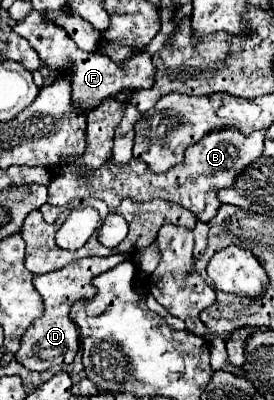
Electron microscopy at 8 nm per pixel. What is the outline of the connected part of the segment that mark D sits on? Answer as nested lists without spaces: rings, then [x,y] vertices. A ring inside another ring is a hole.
[[[126,253],[110,255],[110,257],[82,257],[82,259],[68,263],[66,267],[62,267],[58,271],[36,275],[34,287],[36,287],[36,291],[40,291],[46,311],[24,333],[22,347],[16,353],[16,361],[22,363],[26,369],[38,371],[38,373],[50,369],[52,365],[72,365],[72,361],[78,353],[78,347],[80,347],[76,325],[72,323],[72,319],[68,319],[68,311],[70,311],[72,303],[76,303],[76,299],[80,299],[80,297],[92,297],[92,287],[88,287],[88,283],[92,283],[92,277],[116,267],[120,261],[126,261],[126,259],[130,259],[130,255],[126,255]]]

